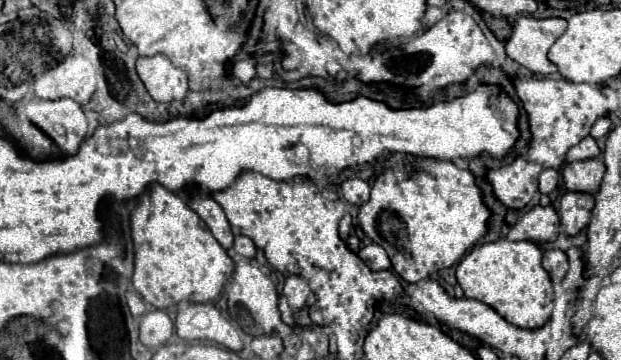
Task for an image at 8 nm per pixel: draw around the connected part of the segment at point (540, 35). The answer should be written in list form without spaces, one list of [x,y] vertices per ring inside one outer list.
[[[520,16],[506,42],[506,56],[536,74],[552,74],[556,72],[556,66],[548,62],[546,52],[564,30],[564,18],[536,20],[532,16]]]

